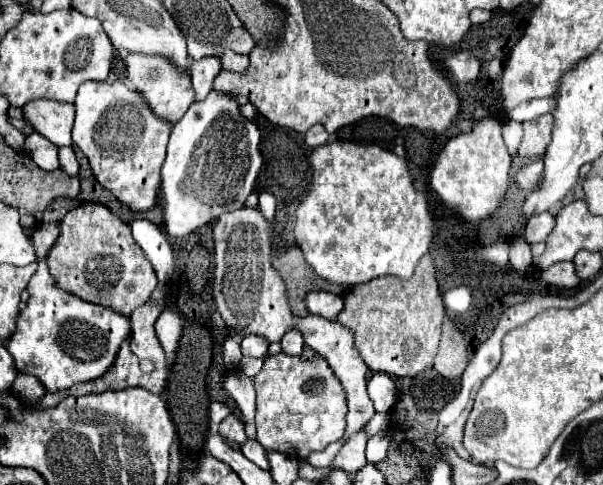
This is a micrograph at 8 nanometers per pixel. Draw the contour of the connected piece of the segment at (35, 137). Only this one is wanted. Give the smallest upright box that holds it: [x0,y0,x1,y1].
[25,133,59,171]

